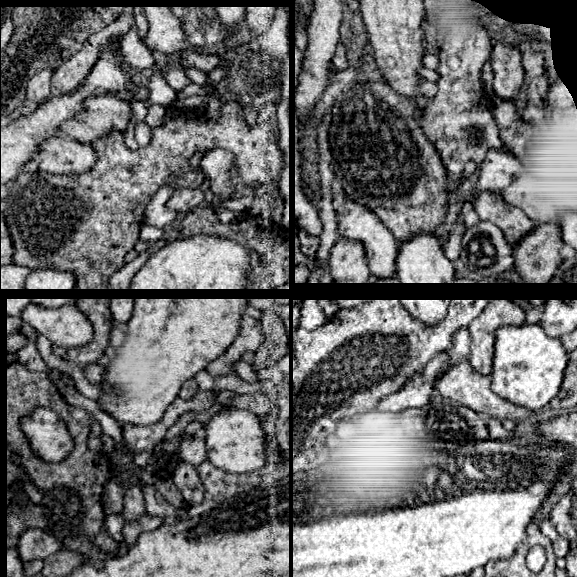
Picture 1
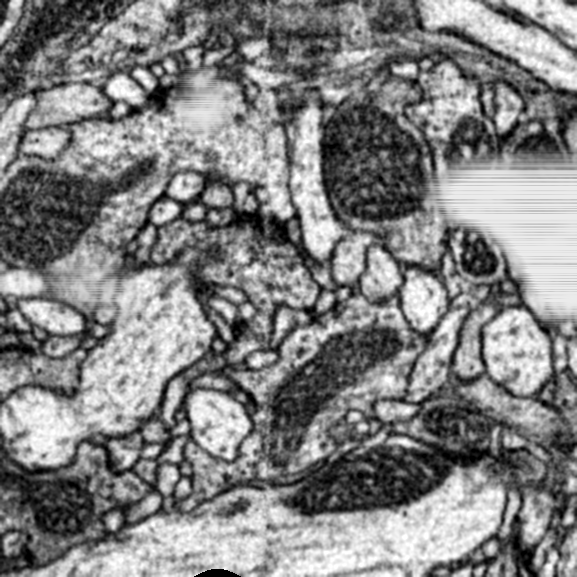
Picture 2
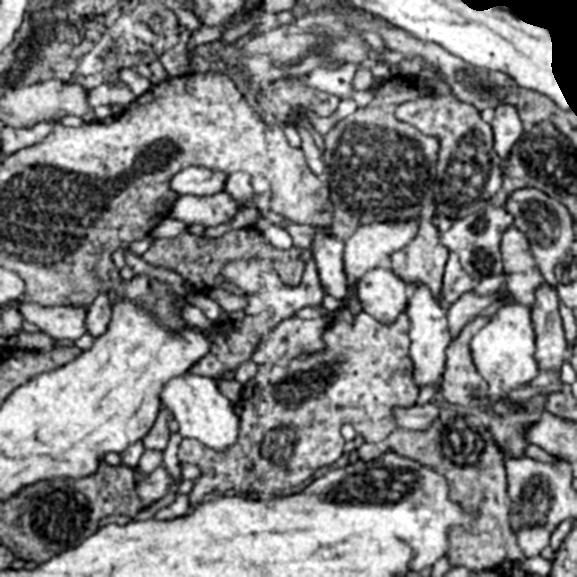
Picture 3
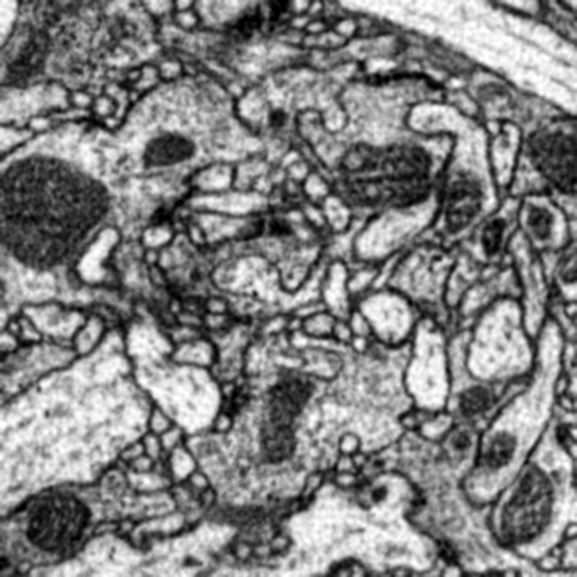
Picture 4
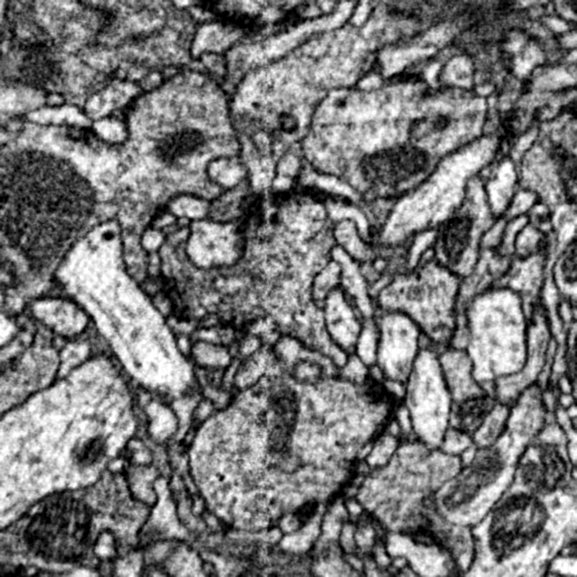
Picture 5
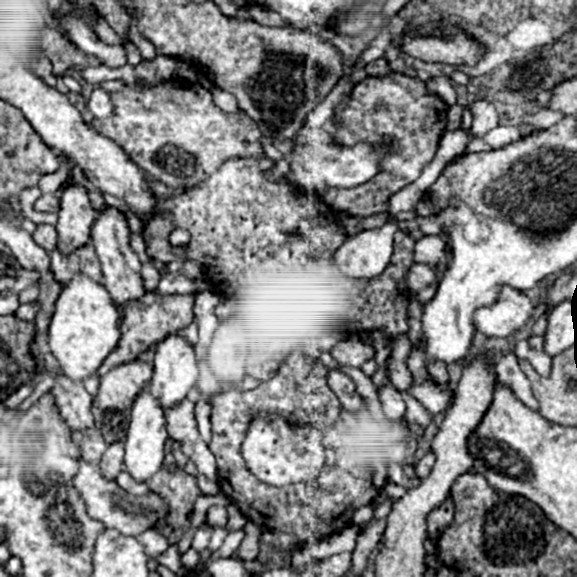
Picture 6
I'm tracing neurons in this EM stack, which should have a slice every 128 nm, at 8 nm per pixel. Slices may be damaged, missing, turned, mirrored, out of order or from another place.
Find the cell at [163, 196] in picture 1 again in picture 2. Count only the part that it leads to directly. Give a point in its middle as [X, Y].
[162, 211]

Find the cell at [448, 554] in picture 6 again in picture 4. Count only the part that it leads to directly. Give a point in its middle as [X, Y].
[55, 525]

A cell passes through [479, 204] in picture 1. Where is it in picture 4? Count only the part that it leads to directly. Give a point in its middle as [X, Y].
[536, 291]

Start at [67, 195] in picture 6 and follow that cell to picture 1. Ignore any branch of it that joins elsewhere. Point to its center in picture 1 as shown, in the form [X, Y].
[507, 63]

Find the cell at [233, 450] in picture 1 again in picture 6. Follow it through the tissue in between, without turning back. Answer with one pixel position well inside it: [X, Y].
[487, 255]

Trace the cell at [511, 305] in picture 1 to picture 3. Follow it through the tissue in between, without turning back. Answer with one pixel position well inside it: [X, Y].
[462, 385]

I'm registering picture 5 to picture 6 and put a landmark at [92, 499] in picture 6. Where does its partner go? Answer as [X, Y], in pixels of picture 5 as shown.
[484, 499]

